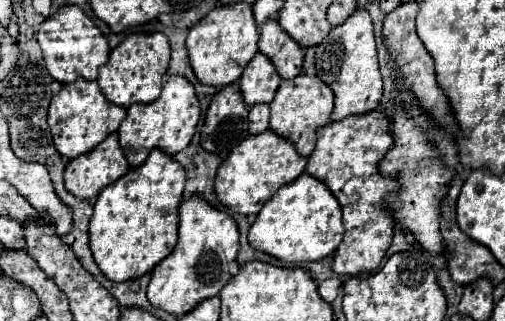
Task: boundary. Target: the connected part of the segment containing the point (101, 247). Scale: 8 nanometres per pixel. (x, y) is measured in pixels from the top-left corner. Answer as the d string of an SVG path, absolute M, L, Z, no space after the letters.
M153 149L143 165L131 167L119 181L107 185L89 221L89 241L95 263L111 281L127 281L149 273L177 243L177 207L185 189L185 169L171 155Z

